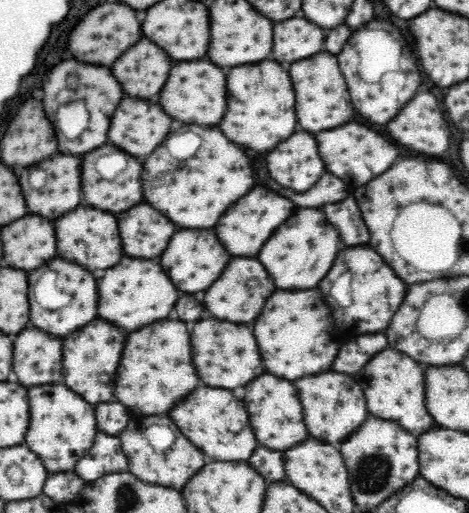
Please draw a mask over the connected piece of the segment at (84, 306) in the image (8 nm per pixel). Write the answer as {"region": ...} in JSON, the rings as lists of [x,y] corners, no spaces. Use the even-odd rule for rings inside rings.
{"region":[[[54,258],[54,260],[50,260],[48,264],[36,268],[34,274],[44,274],[46,270],[58,270],[64,286],[68,288],[68,292],[70,292],[74,298],[72,298],[70,306],[60,308],[60,310],[46,310],[46,308],[42,308],[34,298],[30,298],[32,324],[34,324],[34,326],[38,326],[38,328],[42,328],[42,330],[46,330],[46,332],[50,332],[50,334],[64,336],[64,334],[70,334],[70,332],[74,332],[74,330],[78,330],[78,328],[84,328],[90,320],[94,320],[94,318],[98,316],[98,308],[96,308],[96,306],[98,306],[98,300],[100,300],[98,280],[96,280],[96,276],[94,276],[90,270],[82,268],[80,264],[72,264],[72,262],[64,260],[64,258]]]}

